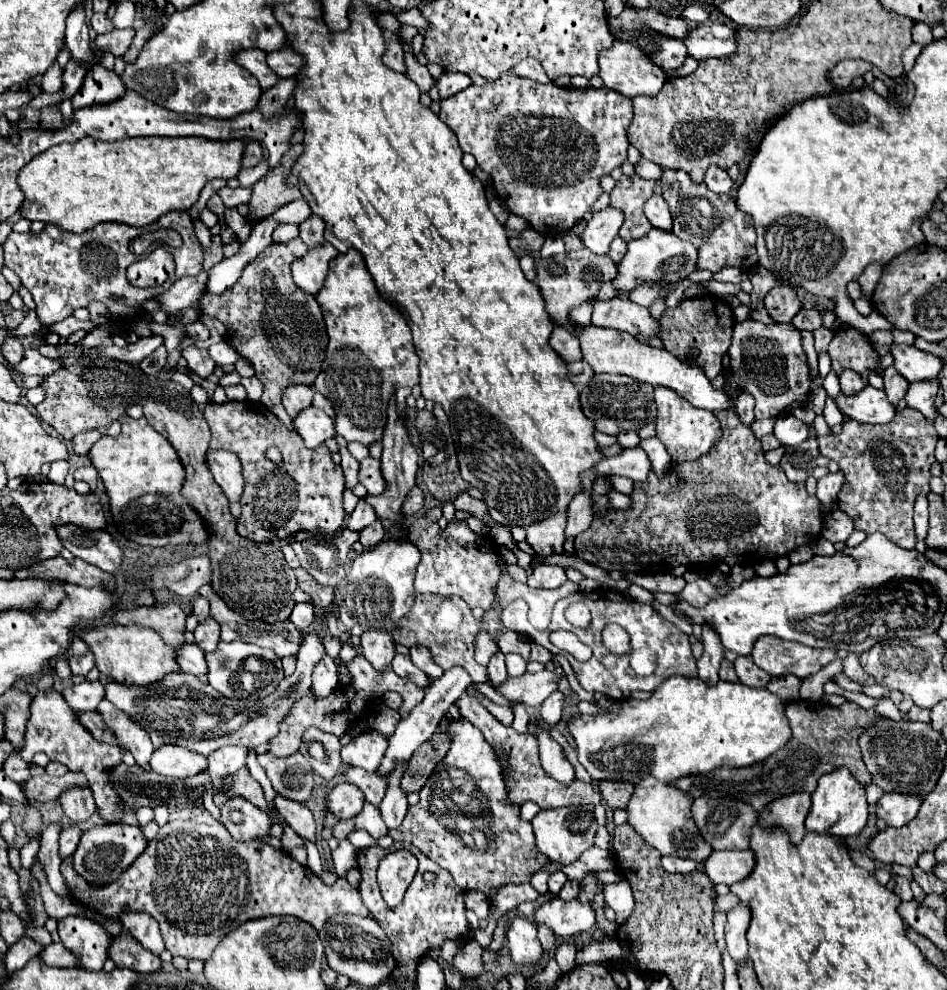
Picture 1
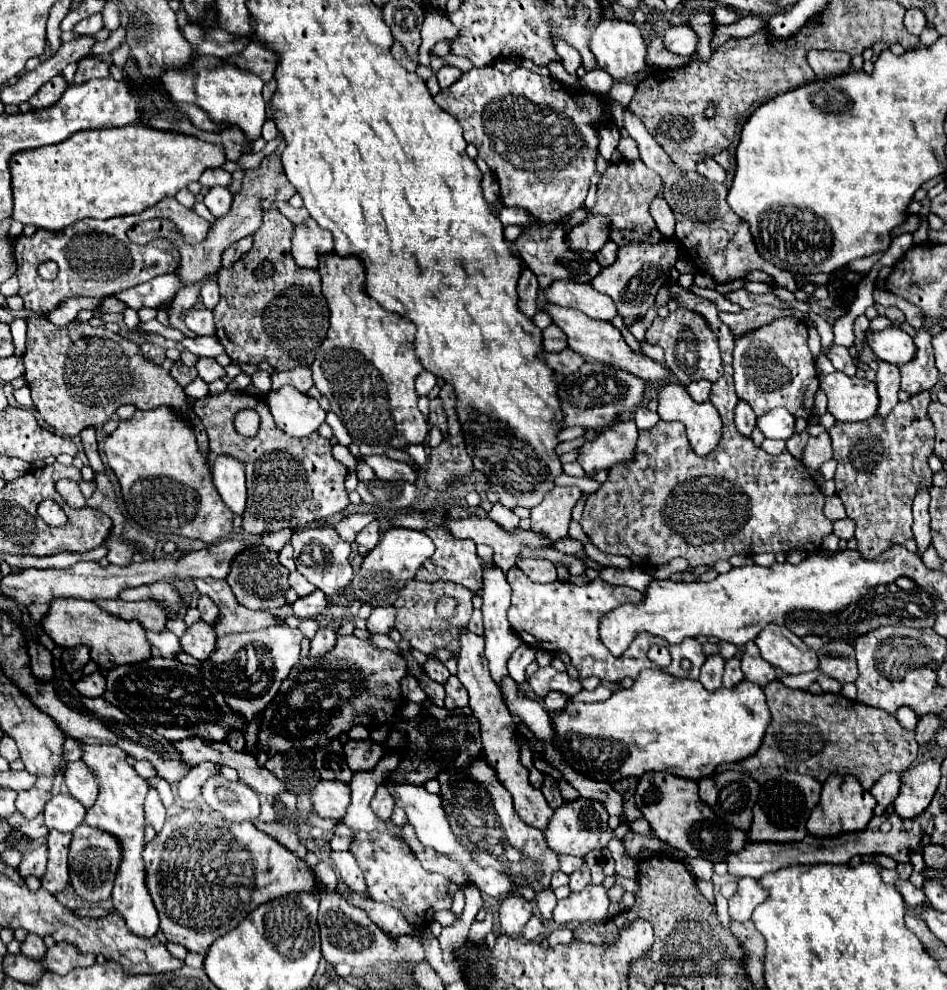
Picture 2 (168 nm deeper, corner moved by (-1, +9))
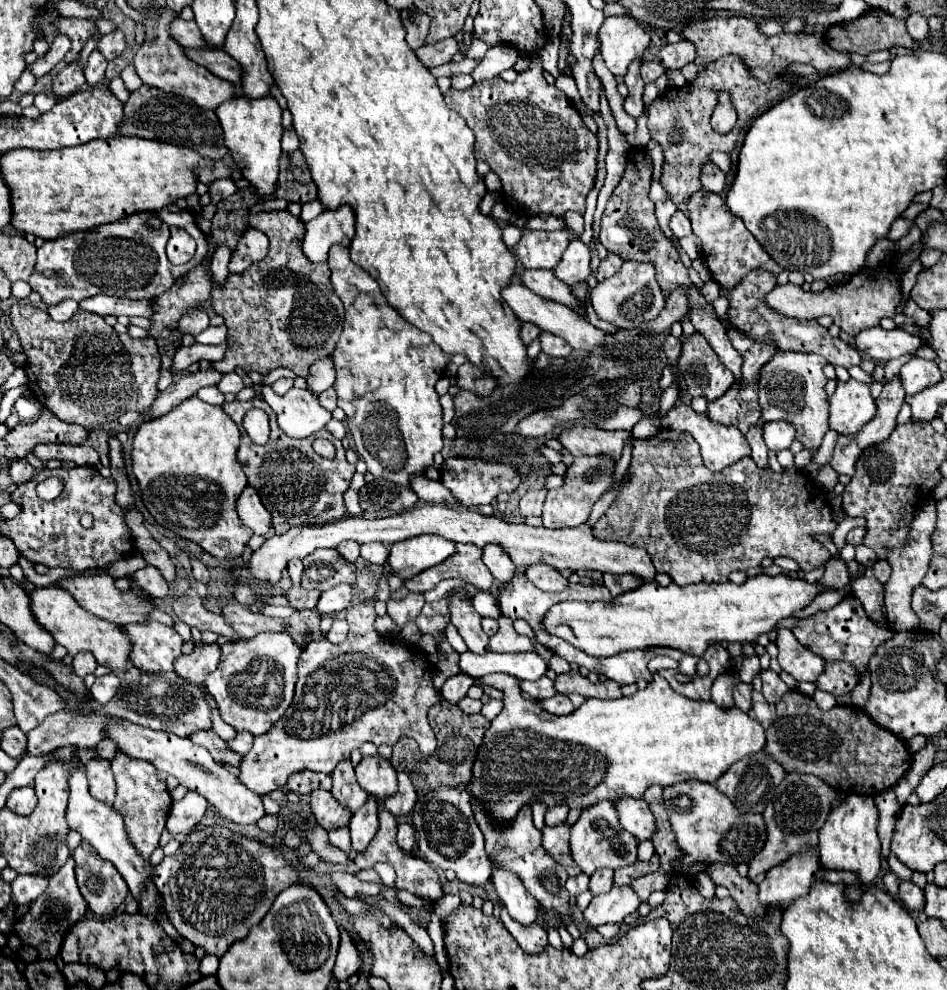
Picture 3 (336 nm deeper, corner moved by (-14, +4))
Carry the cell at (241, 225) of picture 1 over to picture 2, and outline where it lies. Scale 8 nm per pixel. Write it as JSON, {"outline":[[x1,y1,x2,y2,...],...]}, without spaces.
{"outline":[[217,186,217,188,211,188,211,192,205,196,203,202,205,202,205,206,211,210,211,214,215,218,221,218,223,214,229,212,231,200,233,200,233,194,227,188]]}

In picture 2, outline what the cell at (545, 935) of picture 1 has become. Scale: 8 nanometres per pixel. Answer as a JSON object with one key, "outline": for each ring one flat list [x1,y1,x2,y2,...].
{"outline":[[531,916,531,920,523,928,523,938,525,940,541,940,543,936,545,936,545,924,537,916]]}

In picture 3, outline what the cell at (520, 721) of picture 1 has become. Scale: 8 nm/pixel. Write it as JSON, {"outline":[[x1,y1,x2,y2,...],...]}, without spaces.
{"outline":[[534,799,532,806,533,823,535,827,541,831,545,826,544,816,547,811,547,807,539,799]]}

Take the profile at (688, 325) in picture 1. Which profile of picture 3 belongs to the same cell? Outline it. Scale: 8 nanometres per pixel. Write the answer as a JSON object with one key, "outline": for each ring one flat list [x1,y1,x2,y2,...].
{"outline":[[698,331,682,347,680,375,690,397,704,397,708,401,722,397,734,383,734,375,718,361]]}

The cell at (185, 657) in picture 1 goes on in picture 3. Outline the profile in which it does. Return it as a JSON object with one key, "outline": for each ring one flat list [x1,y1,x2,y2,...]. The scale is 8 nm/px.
{"outline":[[144,621,144,623,126,623,120,625,120,631,124,631,124,635,128,637,132,651,130,651,130,665,140,669,140,671,170,671,174,659,180,653,182,647,182,637,164,623,156,623,156,621]]}

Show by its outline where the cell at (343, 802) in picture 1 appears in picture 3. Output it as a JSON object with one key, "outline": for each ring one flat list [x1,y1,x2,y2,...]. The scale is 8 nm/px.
{"outline":[[322,789,310,793,310,807,312,807,316,821,326,831,334,831,338,827,348,825,348,821,352,817,352,813,344,811,344,807,332,797,330,791,322,791]]}

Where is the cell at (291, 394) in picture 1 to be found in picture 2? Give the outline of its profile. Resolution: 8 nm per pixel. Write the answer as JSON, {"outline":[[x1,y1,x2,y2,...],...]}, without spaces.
{"outline":[[295,368,295,370,289,370,289,372,273,374,271,380,273,380,275,390,279,390,285,384,289,384,289,386,295,386,299,392,307,392,313,386,311,368]]}

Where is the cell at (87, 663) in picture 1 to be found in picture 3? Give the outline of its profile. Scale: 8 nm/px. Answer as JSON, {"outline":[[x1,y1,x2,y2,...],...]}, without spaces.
{"outline":[[78,653,78,655,74,657,74,661,72,661,74,673,80,675,80,677,86,677,86,675,94,673,96,665,98,665,98,663,96,663,96,659,94,659,92,653]]}

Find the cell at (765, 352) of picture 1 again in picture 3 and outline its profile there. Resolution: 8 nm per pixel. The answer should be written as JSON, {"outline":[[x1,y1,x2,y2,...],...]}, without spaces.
{"outline":[[778,351,760,371,760,407,764,421,788,421,796,427,796,441,806,449,818,449,828,431,828,401,824,385,824,359,812,353]]}

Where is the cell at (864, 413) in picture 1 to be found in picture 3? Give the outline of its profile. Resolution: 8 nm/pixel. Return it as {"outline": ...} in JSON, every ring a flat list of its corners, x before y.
{"outline":[[856,379,838,381,834,395,828,397,828,427,838,435,852,435,860,431,876,413,876,401,870,395,868,383,860,383]]}

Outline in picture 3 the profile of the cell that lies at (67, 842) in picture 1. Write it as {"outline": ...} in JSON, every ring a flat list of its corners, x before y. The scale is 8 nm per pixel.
{"outline":[[70,859,62,867,62,871,58,871,50,879,50,883,46,887,46,893,40,895,36,901,32,901,28,911,22,915,22,919,16,921,14,935,22,941,22,945,34,947,38,951,38,959,56,959,56,955,60,953,60,943,64,941,64,935,76,923,80,923,80,919,84,919,86,913,88,913,88,905,78,891,76,877,74,877,72,869,74,869,74,863]]}

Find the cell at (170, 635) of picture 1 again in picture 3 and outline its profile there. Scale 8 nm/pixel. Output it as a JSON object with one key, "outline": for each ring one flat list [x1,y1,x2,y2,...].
{"outline":[[90,573,90,575,72,575,72,577,62,577,58,581,58,587,66,589,74,599,76,603,90,611,92,615,100,617,100,619,106,619,110,623,116,623,116,625,126,625,126,623,138,623,138,621,146,621,148,613,154,609,152,601,144,601,140,599,140,595,136,595,134,591,130,593,120,593,114,585,114,579,106,573]]}

